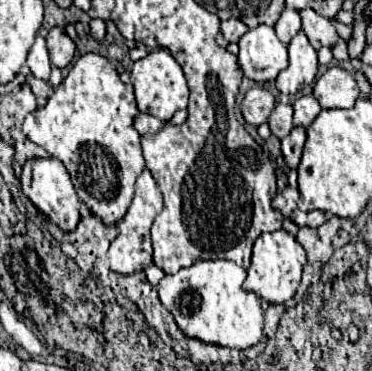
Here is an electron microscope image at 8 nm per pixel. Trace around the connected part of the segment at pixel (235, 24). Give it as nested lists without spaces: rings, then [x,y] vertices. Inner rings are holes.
[[[228,19],[228,21],[222,21],[220,31],[230,43],[236,43],[248,31],[248,27],[240,19]]]

